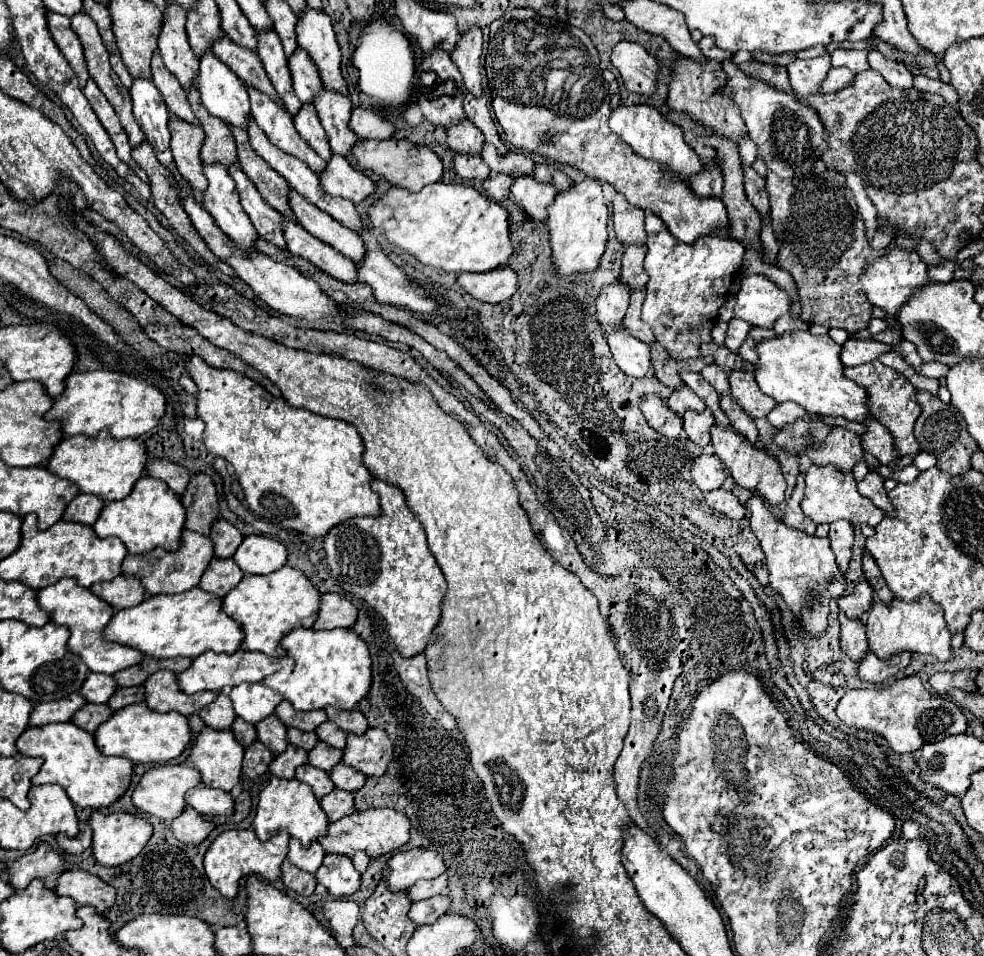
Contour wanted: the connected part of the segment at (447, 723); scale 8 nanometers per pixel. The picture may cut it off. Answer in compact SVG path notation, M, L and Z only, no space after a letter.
M394 651L394 665L398 669L398 675L400 675L404 687L414 697L420 699L420 703L430 713L430 717L434 717L444 729L454 729L456 721L452 719L452 715L448 715L444 711L444 707L440 705L440 701L436 699L436 695L434 695L434 691L430 687L426 657L424 655L416 655L416 657L404 659L398 651Z

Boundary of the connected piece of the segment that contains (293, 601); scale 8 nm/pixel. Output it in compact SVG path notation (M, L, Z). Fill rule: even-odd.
M284 565L270 575L246 575L240 585L222 599L222 611L242 627L244 639L240 649L260 651L270 657L284 657L286 653L280 649L278 641L296 627L312 627L318 617L318 597L320 593L302 571Z

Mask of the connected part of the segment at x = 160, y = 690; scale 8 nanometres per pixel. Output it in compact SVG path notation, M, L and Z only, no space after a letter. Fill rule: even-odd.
M156 671L152 677L148 677L148 683L144 683L144 701L148 709L152 711L176 711L180 715L192 715L198 713L202 707L214 701L218 693L204 691L186 695L176 685L176 675L172 671Z

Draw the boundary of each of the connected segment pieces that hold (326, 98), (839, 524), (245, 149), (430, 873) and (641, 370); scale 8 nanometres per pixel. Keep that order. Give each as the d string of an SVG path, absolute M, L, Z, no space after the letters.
M322 87L322 91L316 95L314 107L330 139L332 153L338 153L344 157L352 155L352 145L358 141L358 137L348 129L348 119L352 109L348 95Z
M836 521L830 525L830 543L836 555L836 563L842 573L846 573L848 563L852 559L852 545L854 545L854 529L848 521Z
M228 125L228 129L232 131L234 139L236 139L236 147L238 147L238 161L242 165L242 171L248 175L248 179L256 185L258 193L264 197L264 201L268 205L272 205L276 211L284 213L286 217L294 217L294 213L288 207L288 183L284 181L284 177L280 177L276 171L272 171L268 167L268 163L264 163L254 149L248 143L248 133L240 127Z
M414 847L410 851L398 851L396 855L392 855L382 869L382 879L386 881L388 889L392 889L392 891L406 891L416 881L434 879L442 873L444 873L444 859L436 851L430 851L430 849L424 849L424 847Z
M608 329L604 331L604 337L610 345L612 357L616 365L634 379L646 377L652 371L650 365L650 347L636 337L632 337L626 329Z

